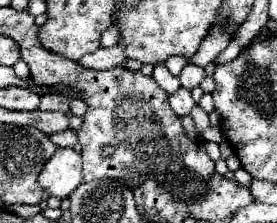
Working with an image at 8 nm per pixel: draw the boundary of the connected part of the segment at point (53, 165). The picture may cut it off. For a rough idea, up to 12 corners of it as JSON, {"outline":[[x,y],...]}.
{"outline":[[58,148],[38,184],[66,198],[82,184],[82,158]]}

